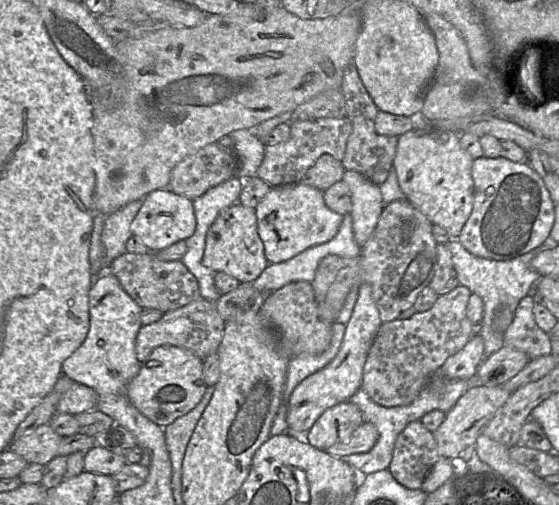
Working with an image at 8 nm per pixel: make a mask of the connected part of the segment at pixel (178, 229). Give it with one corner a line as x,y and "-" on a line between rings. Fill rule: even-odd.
168,188
154,190
143,198
143,204
131,223
132,236
137,236
151,252
159,252
172,244
187,240
196,228
193,201

